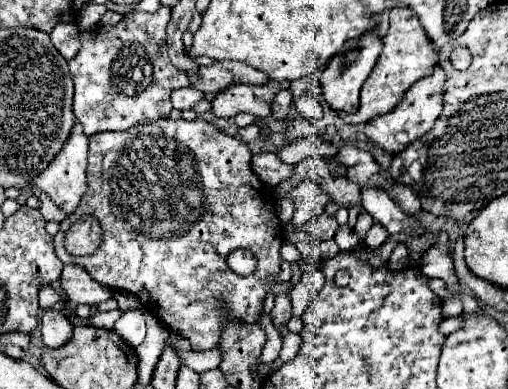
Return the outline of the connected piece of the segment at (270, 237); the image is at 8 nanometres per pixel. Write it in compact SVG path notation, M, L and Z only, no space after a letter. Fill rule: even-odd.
M161 118L157 122L137 124L125 132L101 132L89 138L87 192L77 210L61 222L61 230L55 234L55 252L63 264L79 264L97 282L135 294L171 332L187 338L195 352L205 352L217 346L223 310L251 324L261 316L267 294L265 280L281 270L279 248L283 244L283 224L277 218L275 202L273 188L261 182L251 170L251 152L243 140L223 134L205 120L185 122ZM83 214L93 214L101 222L105 236L101 252L75 258L65 252L63 236ZM237 248L251 250L259 262L247 278L233 274L227 266L229 252Z

